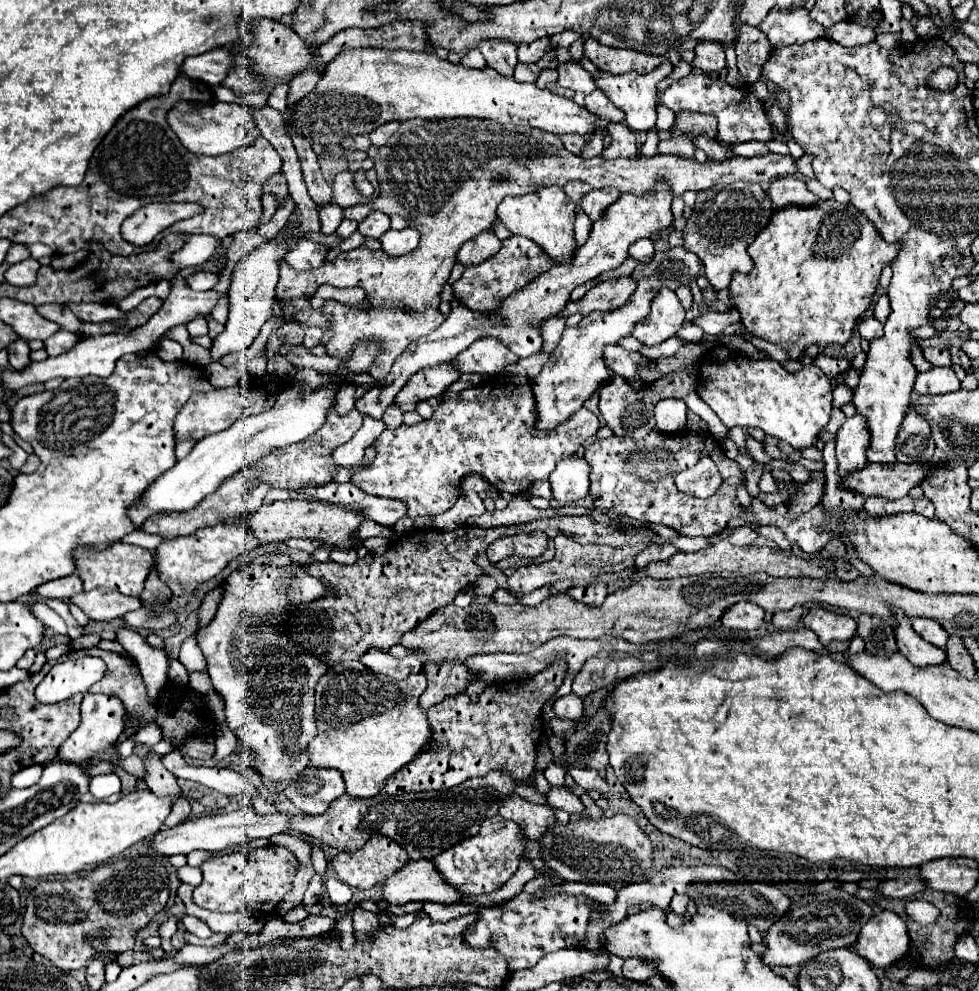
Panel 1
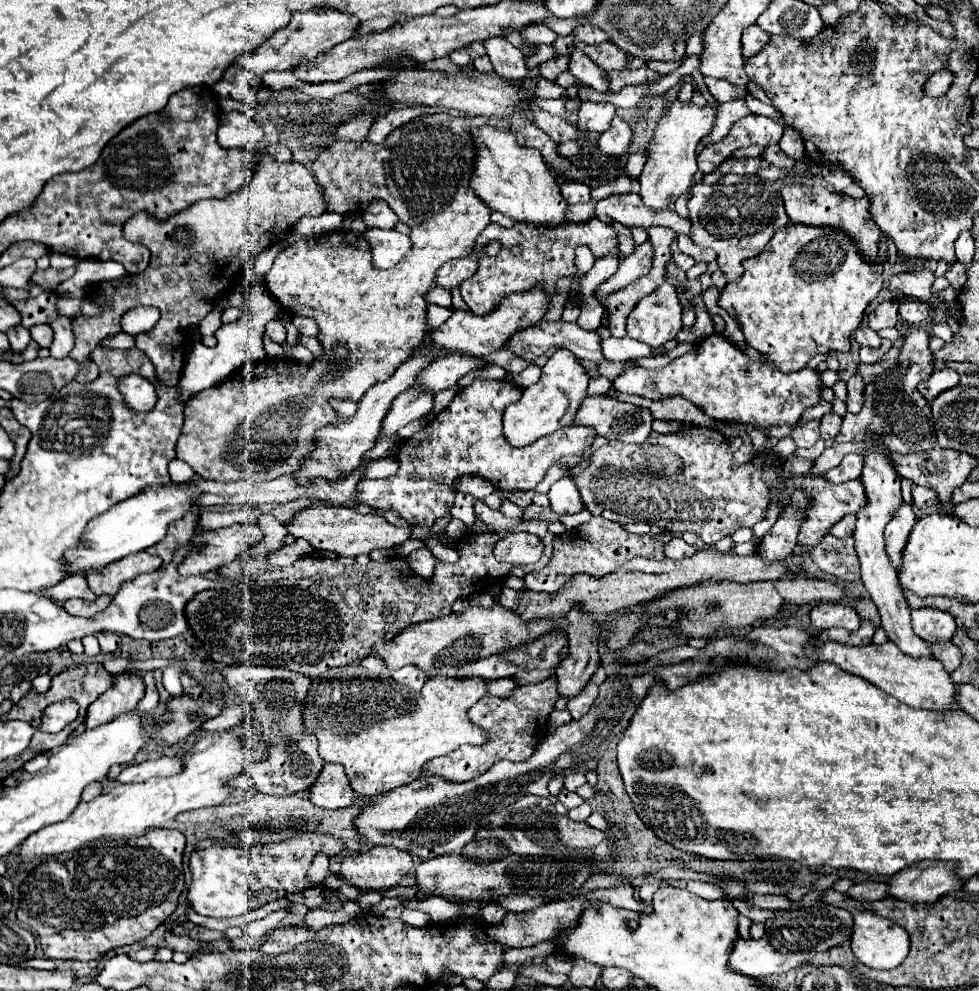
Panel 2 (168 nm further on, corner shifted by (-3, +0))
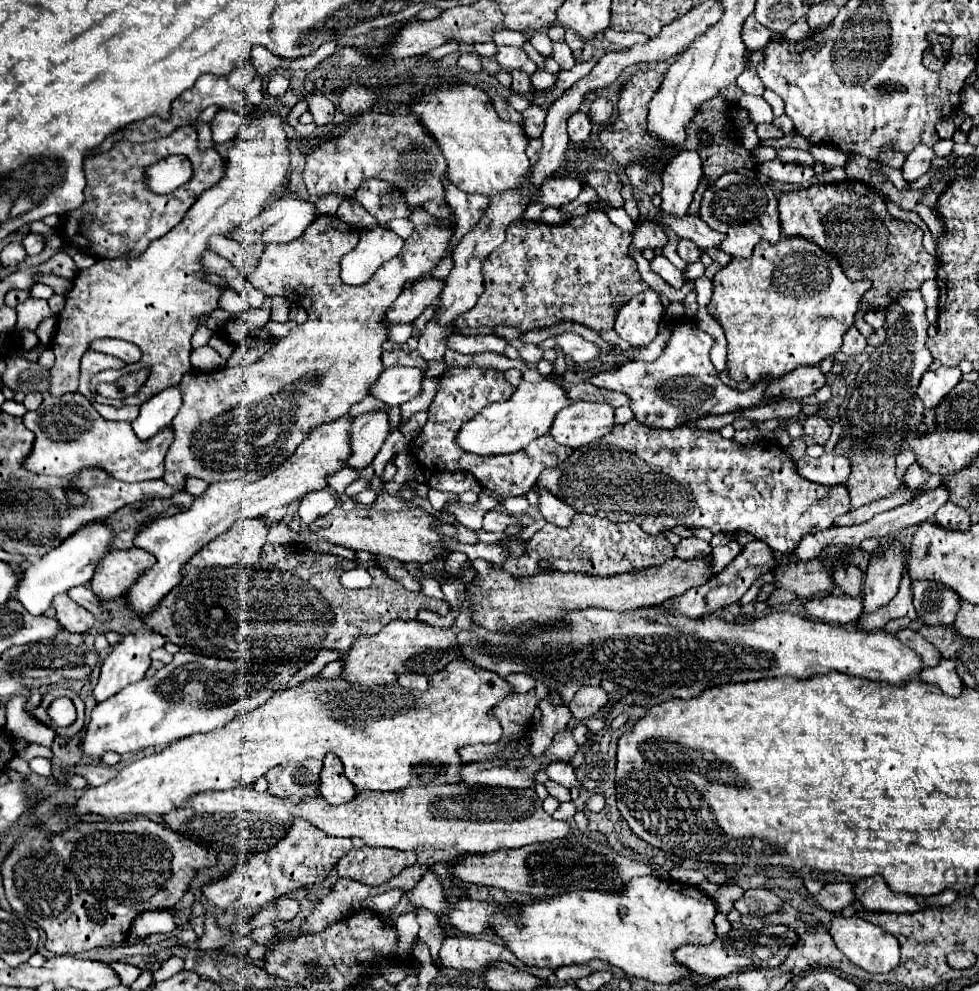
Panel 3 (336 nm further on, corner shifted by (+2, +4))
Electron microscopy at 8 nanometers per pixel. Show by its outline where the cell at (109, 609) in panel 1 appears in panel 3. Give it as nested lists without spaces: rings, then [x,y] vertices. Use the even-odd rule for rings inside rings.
[[[58,594],[54,598],[54,608],[56,608],[56,618],[70,632],[84,634],[94,626],[94,616],[82,606],[78,606],[74,600],[70,600],[66,594]]]

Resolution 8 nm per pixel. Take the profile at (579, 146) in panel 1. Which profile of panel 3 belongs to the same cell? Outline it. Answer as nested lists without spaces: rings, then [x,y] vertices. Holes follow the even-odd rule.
[[[528,106],[524,112],[524,130],[528,138],[540,138],[542,130],[544,130],[544,118],[546,118],[546,110],[542,110],[540,106]]]

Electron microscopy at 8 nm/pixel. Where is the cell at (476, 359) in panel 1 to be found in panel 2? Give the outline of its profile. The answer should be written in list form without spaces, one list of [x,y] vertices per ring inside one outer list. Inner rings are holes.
[[[443,356],[439,360],[433,360],[417,374],[415,386],[423,388],[425,392],[437,394],[439,390],[455,386],[463,374],[467,374],[469,370],[479,370],[483,364],[483,360],[471,356]]]

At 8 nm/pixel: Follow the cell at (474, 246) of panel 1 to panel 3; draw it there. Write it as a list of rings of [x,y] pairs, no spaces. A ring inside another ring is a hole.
[[[428,276],[424,280],[414,282],[410,288],[404,288],[404,292],[396,298],[396,304],[392,304],[388,312],[390,322],[410,322],[416,320],[444,290],[446,280]]]

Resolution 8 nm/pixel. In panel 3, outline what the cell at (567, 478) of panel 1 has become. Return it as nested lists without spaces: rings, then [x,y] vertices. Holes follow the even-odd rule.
[[[540,490],[540,512],[548,522],[556,526],[568,526],[572,516],[576,514],[564,500],[560,500],[548,490]]]

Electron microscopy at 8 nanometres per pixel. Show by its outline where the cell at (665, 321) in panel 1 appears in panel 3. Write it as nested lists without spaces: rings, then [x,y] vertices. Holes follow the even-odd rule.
[[[648,288],[618,310],[614,330],[622,340],[634,346],[648,346],[658,336],[662,316],[664,304],[660,294]]]

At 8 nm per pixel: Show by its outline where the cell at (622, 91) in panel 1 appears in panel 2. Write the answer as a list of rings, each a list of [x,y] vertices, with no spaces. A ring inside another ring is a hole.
[[[575,48],[571,52],[569,58],[569,72],[583,84],[599,90],[599,92],[609,92],[609,80],[607,80],[607,72],[603,68],[599,68],[597,64],[593,64],[579,48]]]

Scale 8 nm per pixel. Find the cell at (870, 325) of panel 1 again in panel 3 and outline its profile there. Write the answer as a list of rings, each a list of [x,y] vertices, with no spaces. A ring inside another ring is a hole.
[[[852,326],[846,334],[844,334],[844,346],[842,346],[842,352],[844,354],[860,354],[864,352],[868,346],[868,340],[862,332],[858,332],[856,326]]]

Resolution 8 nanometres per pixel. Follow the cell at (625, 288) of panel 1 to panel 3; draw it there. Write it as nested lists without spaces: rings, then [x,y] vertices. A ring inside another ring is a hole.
[[[640,220],[640,224],[636,226],[634,234],[632,234],[632,246],[642,252],[646,248],[658,248],[664,246],[668,242],[666,232],[660,228],[660,224],[650,222],[650,220]]]

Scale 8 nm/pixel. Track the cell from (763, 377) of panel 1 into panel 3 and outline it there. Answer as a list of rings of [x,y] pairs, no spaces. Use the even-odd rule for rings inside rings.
[[[682,320],[672,330],[672,338],[660,358],[654,362],[642,362],[642,360],[630,360],[618,368],[606,370],[596,374],[590,382],[598,388],[608,390],[620,390],[630,396],[630,408],[636,414],[636,420],[642,424],[648,424],[650,428],[676,428],[690,420],[696,420],[700,416],[708,414],[728,414],[734,410],[754,408],[760,406],[768,384],[774,380],[770,376],[760,378],[752,388],[748,390],[734,390],[716,374],[716,368],[710,362],[710,350],[714,346],[714,338],[706,332],[702,332],[692,320]]]

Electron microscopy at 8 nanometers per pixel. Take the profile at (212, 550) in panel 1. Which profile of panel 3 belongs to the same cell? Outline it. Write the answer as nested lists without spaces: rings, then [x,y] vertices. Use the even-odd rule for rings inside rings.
[[[240,520],[224,536],[218,536],[198,554],[194,554],[190,564],[198,568],[232,564],[252,566],[260,558],[260,550],[266,544],[266,536],[268,526],[260,520]]]

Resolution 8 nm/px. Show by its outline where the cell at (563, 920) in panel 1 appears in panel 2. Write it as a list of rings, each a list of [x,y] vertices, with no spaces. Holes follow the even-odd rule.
[[[485,906],[485,908],[481,910],[481,918],[483,918],[485,922],[489,922],[489,924],[501,922],[501,920],[505,918],[505,914],[507,914],[507,910],[503,910],[503,908],[499,908],[499,906]]]

